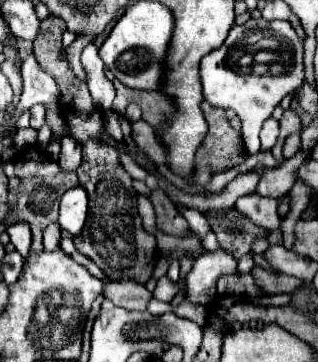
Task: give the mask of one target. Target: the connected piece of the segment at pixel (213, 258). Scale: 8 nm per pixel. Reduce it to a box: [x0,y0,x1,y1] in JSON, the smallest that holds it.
[186,247,238,305]

